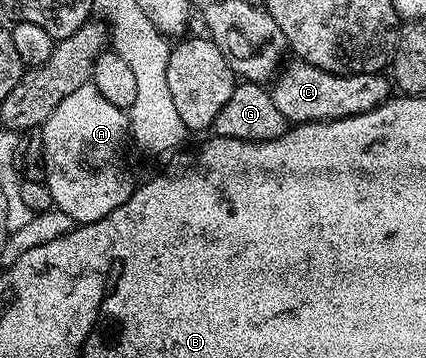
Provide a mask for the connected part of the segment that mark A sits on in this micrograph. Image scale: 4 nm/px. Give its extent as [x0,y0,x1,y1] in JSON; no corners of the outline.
[41,84,136,225]

